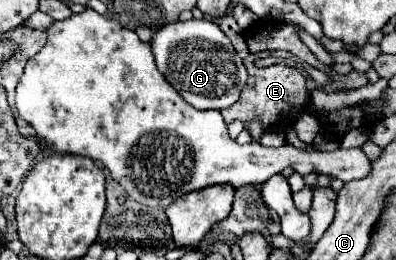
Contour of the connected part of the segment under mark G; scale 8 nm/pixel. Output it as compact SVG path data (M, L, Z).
M191 19L175 21L159 29L151 41L157 69L177 89L183 99L195 109L225 109L231 107L245 87L247 69L233 49L229 37L213 21Z

